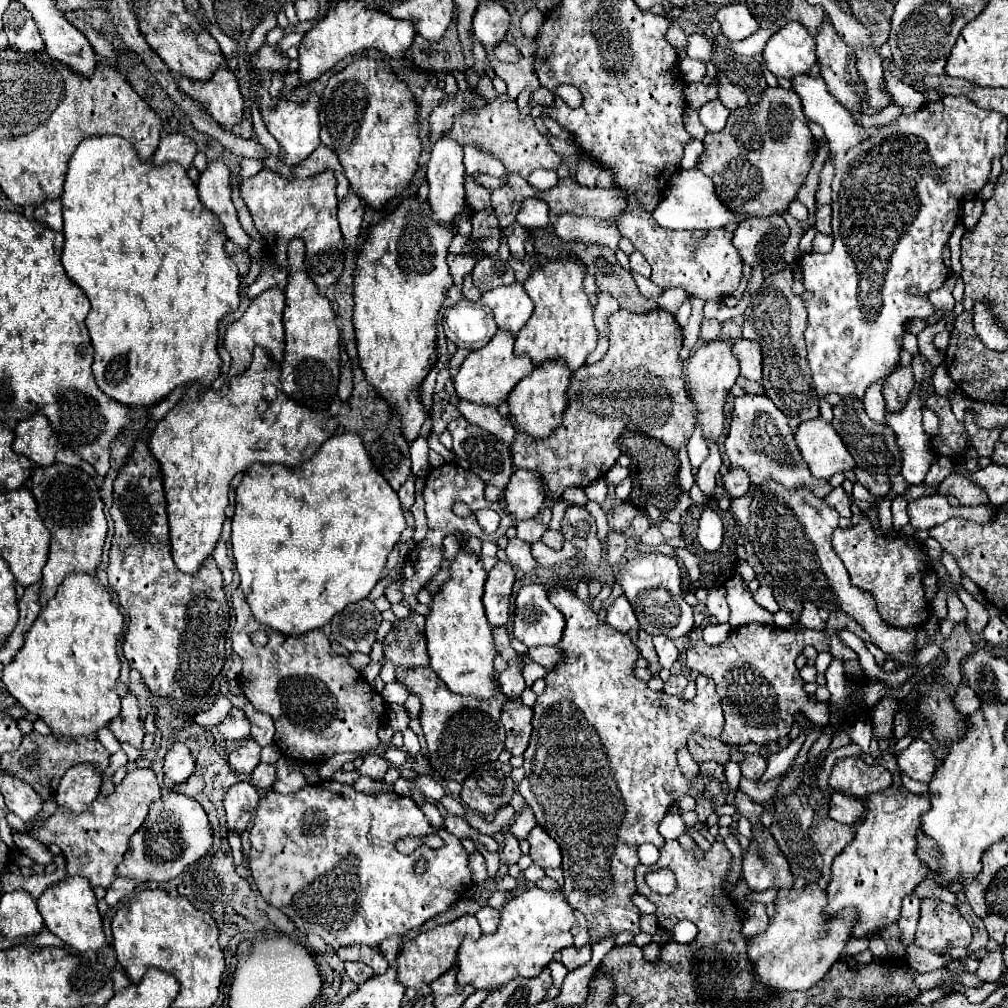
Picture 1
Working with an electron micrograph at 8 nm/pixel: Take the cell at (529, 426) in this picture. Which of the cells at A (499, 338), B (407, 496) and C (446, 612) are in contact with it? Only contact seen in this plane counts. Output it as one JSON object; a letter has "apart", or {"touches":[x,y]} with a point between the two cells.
{"A":{"touches":[518,382]},"B":"apart","C":"apart"}

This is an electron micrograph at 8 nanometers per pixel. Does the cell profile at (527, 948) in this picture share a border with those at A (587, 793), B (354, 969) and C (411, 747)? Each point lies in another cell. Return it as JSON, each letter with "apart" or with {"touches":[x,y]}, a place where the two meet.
{"A":{"touches":[567,899]},"B":"apart","C":"apart"}

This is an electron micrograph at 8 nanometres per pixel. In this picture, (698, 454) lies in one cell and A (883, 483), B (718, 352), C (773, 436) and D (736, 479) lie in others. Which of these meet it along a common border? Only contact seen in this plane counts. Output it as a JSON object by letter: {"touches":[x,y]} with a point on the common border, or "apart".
{"A":"apart","B":{"touches":[701,430]},"C":"apart","D":"apart"}

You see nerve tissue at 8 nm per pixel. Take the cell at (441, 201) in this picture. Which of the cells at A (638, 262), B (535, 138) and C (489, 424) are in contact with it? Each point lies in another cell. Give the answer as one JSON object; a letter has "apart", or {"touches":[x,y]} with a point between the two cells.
{"A":"apart","B":{"touches":[455,140]},"C":"apart"}

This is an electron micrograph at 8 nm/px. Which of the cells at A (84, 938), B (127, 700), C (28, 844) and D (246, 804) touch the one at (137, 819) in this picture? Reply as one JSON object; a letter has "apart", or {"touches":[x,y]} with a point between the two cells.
{"A":{"touches":[83,877]},"B":"apart","C":{"touches":[35,838]},"D":"apart"}

